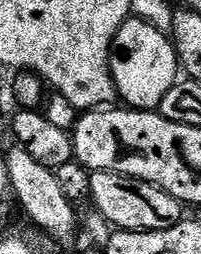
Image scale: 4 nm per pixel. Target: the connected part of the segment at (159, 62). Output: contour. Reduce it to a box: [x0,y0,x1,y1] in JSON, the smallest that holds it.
[109,18,179,110]

